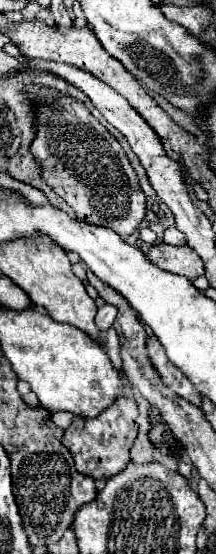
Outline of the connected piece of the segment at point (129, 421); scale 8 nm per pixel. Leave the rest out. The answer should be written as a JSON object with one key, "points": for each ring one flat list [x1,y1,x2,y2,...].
{"points":[[111,326,105,334,105,350,107,350,107,356,111,358,111,362,115,364,115,368,119,370,121,374,121,380,123,380,123,392,119,394,119,398,115,398,115,402,105,408,99,416,91,418,91,420,83,420,83,416,75,416,71,426,65,430,63,434,63,446,69,448,69,452,73,454,73,460,75,460,75,468,85,474,85,476,91,476,91,478,113,478,117,476,119,472,123,472,123,468,127,468,129,464,129,448,131,444,135,442,137,438,137,432,139,432,139,424,137,424,137,404,131,396,131,384,121,368,123,360,119,356,119,338,117,338,117,332,115,328]]}

